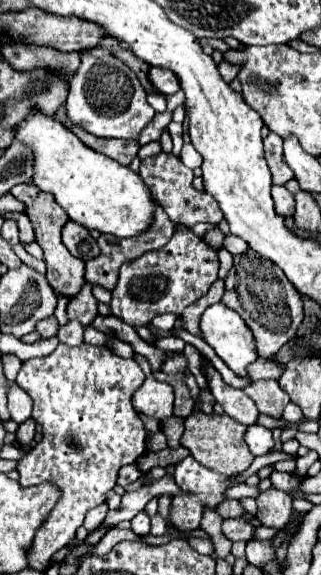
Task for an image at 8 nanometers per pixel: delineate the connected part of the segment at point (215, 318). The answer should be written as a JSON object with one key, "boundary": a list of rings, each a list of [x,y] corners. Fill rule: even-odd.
{"boundary":[[[215,303],[201,315],[201,339],[215,349],[223,363],[237,375],[247,375],[247,365],[257,359],[253,335],[243,319],[225,303]]]}

